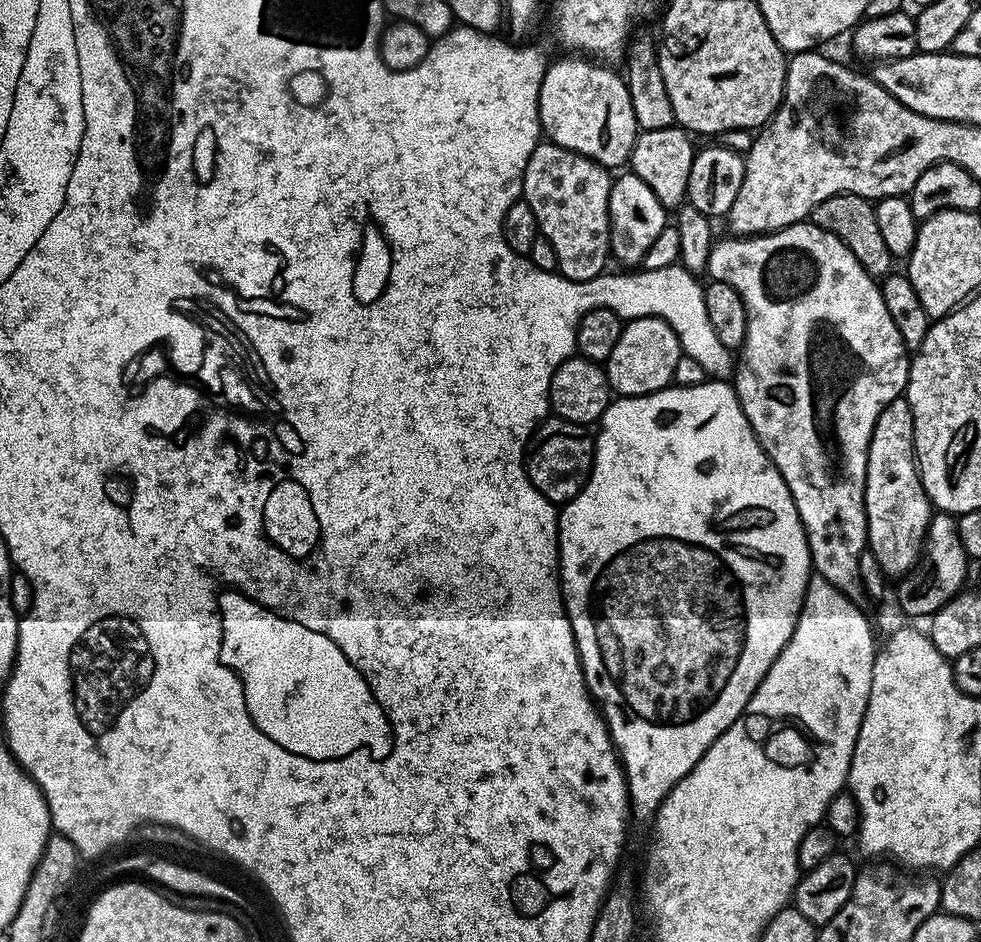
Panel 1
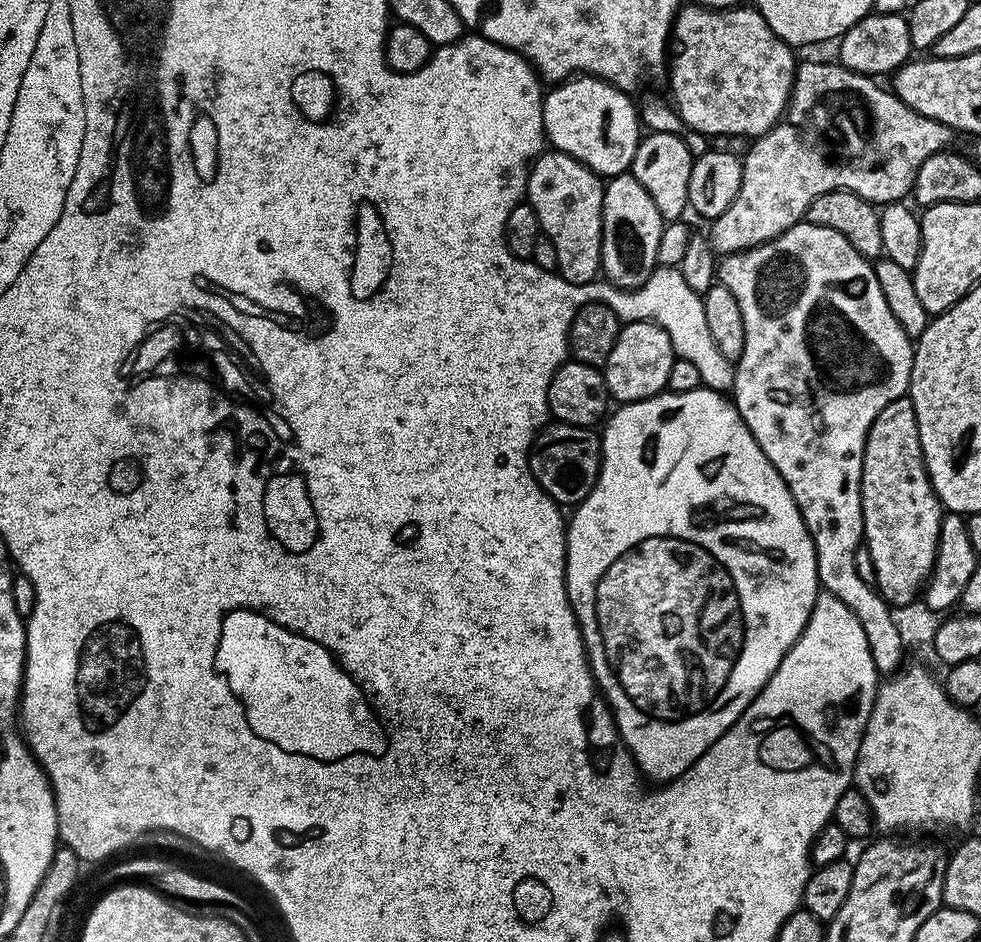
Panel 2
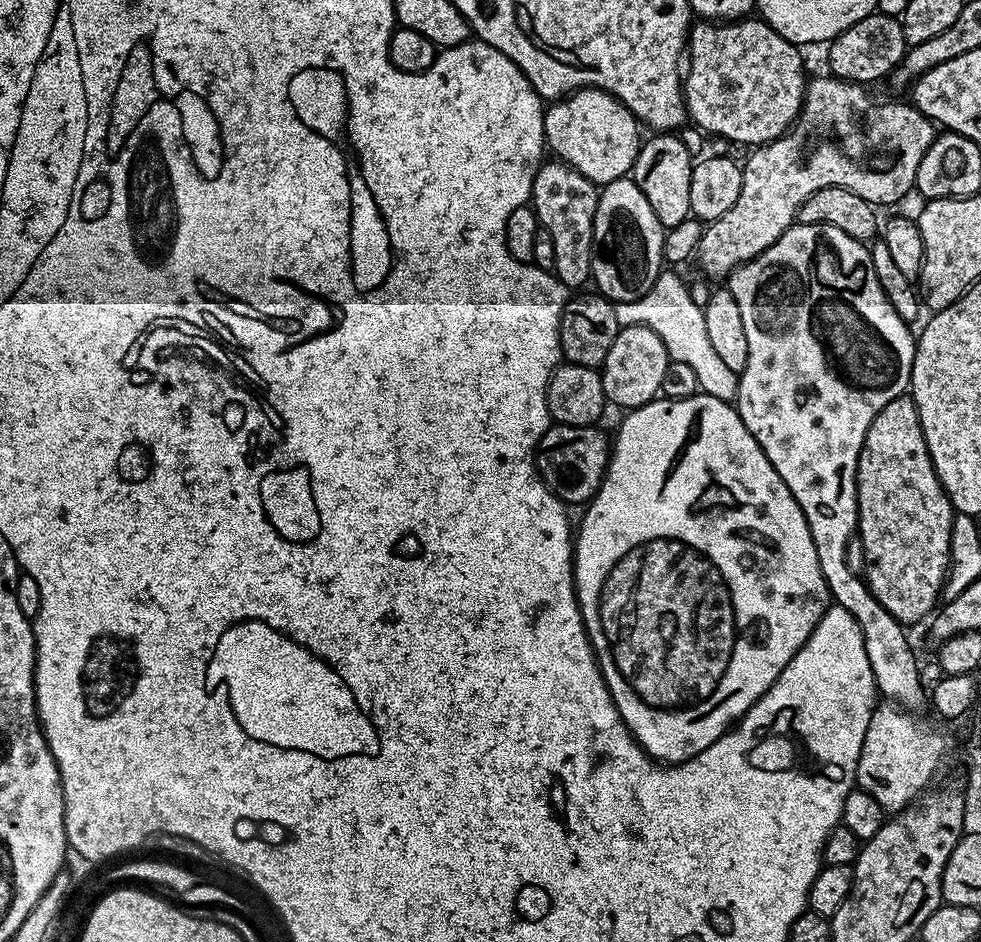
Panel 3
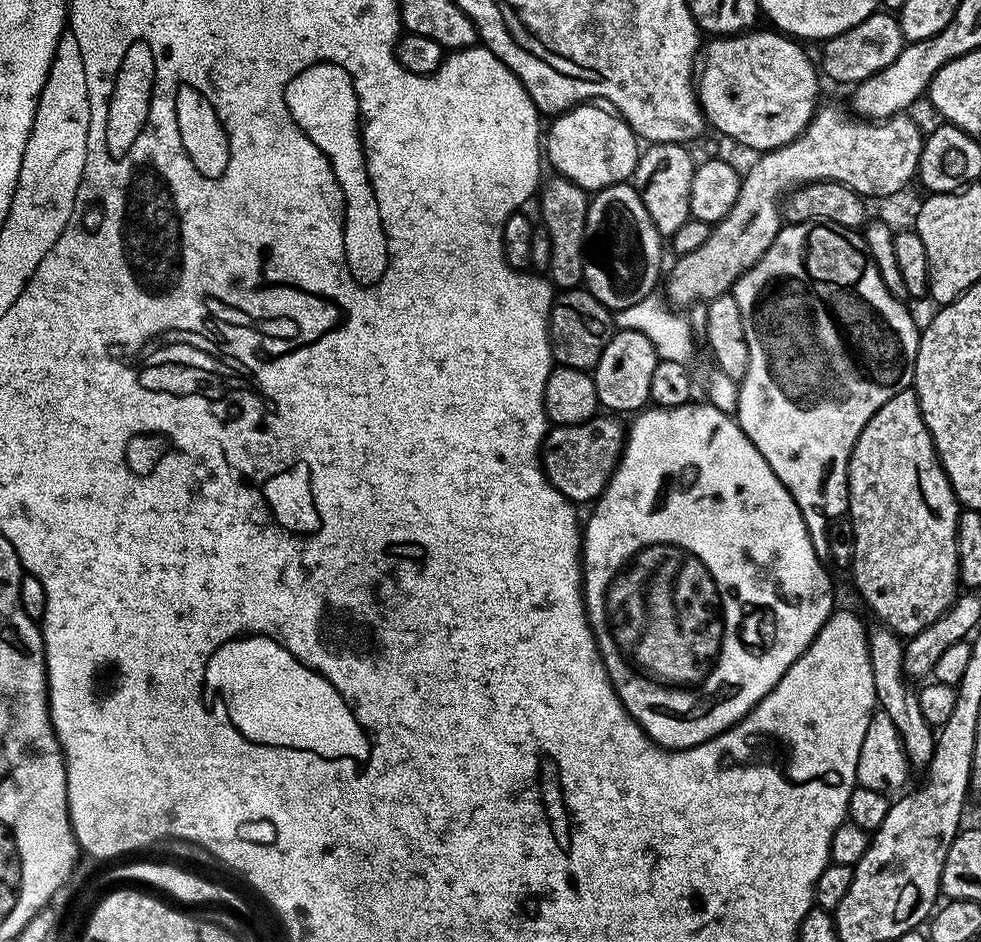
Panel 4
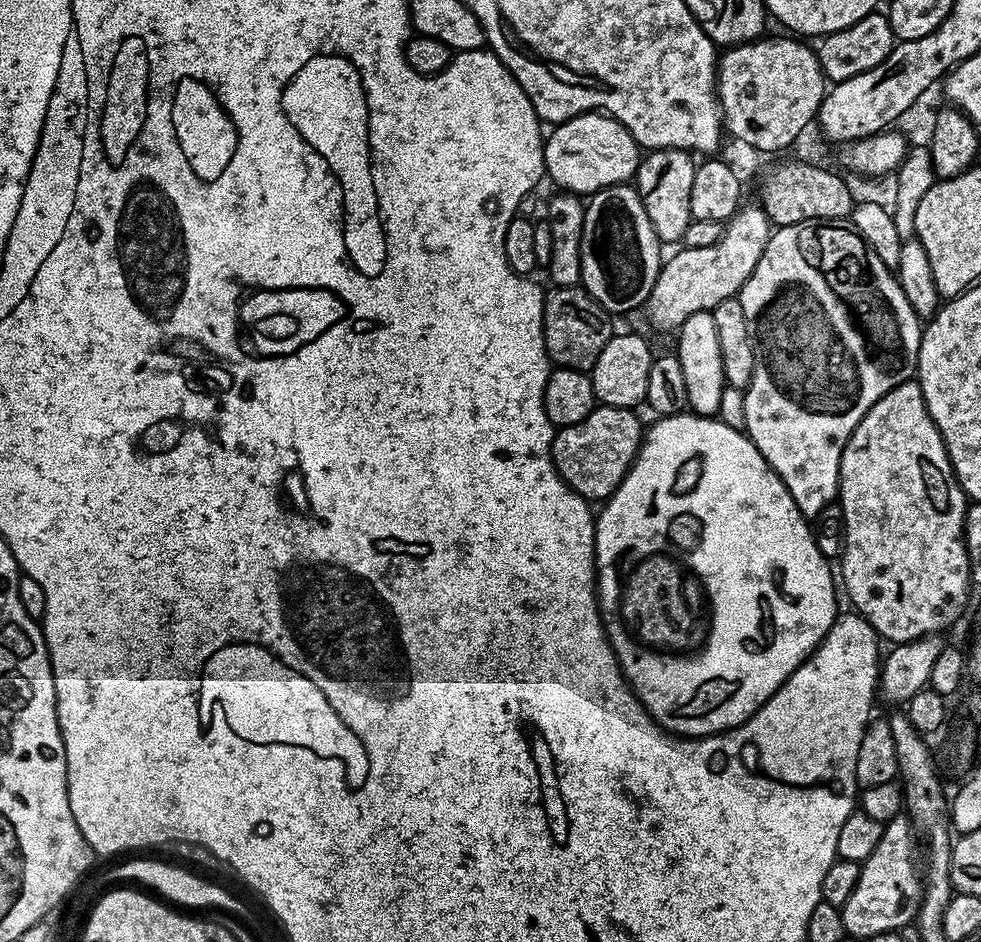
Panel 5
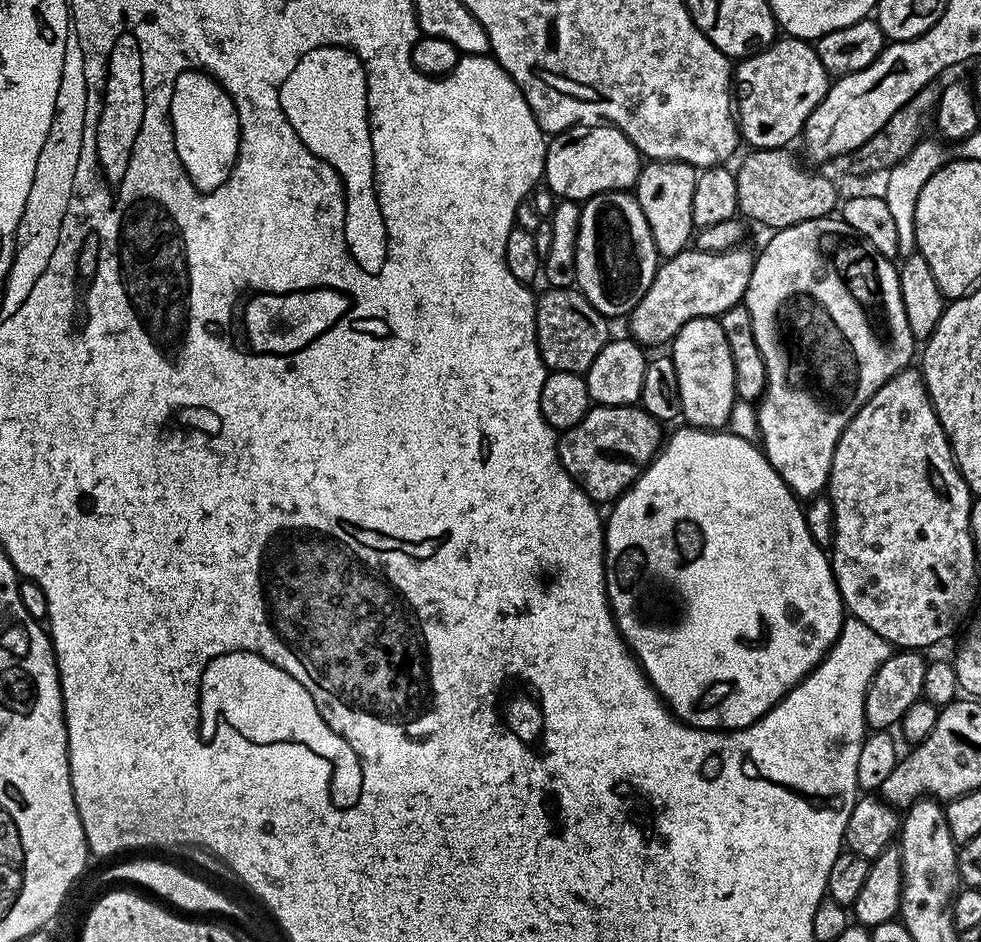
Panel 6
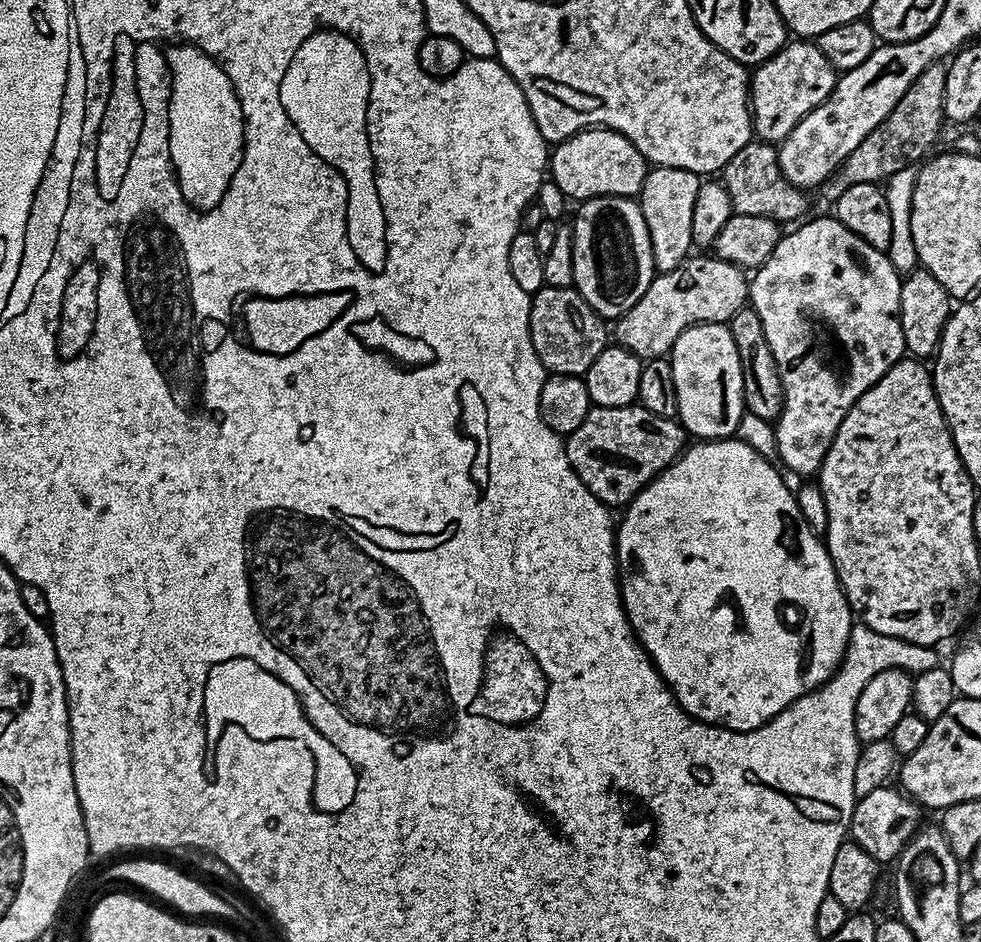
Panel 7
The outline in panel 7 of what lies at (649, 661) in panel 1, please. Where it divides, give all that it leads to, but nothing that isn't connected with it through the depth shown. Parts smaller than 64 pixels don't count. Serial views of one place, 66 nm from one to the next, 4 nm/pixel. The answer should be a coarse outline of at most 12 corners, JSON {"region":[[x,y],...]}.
{"region":[[685,447],[620,601],[703,724],[825,684],[854,613],[781,469]]}

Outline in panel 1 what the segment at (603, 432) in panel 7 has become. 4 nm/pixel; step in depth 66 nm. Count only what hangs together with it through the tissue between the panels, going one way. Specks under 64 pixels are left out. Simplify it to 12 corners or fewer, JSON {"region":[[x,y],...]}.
{"region":[[548,416],[525,448],[531,484],[562,506],[592,470],[585,425]]}

